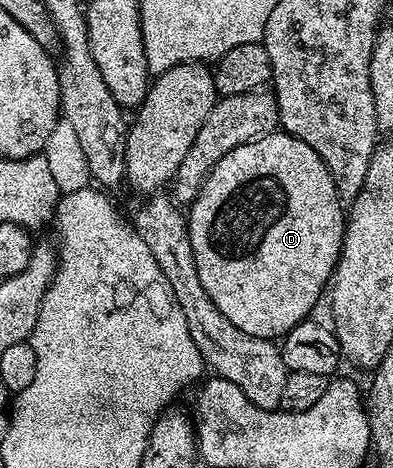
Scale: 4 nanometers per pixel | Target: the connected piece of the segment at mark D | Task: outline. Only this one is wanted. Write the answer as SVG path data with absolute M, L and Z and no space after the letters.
M281 129L274 131L271 135L248 141L244 145L232 149L232 153L220 157L220 161L216 161L216 165L208 173L200 193L194 198L194 202L189 204L188 226L192 253L196 261L196 273L200 273L200 285L204 285L208 297L212 297L212 301L216 301L216 309L220 309L220 313L224 313L224 317L228 317L228 321L232 321L232 325L236 325L236 329L244 329L244 333L248 333L252 337L281 340L297 323L303 322L309 316L306 314L317 305L321 295L323 298L324 292L331 282L334 267L338 263L338 255L342 251L342 238L346 235L346 216L344 204L339 199L336 185L332 181L332 173L328 173L324 161L320 161L316 149L312 149L312 145L304 145L304 141L286 134Z

